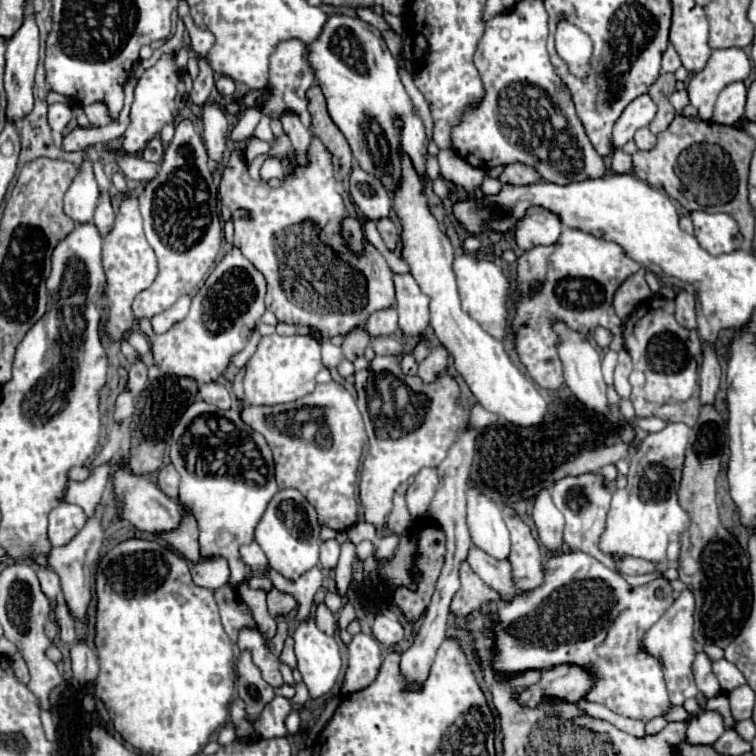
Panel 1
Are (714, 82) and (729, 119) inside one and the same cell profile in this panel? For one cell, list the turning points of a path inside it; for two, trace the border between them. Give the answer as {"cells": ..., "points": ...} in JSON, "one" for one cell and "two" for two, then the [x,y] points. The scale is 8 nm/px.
{"cells":"two","points":[[711,120],[719,93],[731,83],[739,81],[747,83]]}

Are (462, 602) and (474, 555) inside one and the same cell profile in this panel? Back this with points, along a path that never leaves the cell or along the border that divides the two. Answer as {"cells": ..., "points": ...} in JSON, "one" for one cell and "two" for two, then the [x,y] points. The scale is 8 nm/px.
{"cells":"two","points":[[466,562],[489,587],[492,587],[492,590],[497,592],[497,595],[500,596],[500,603]]}

